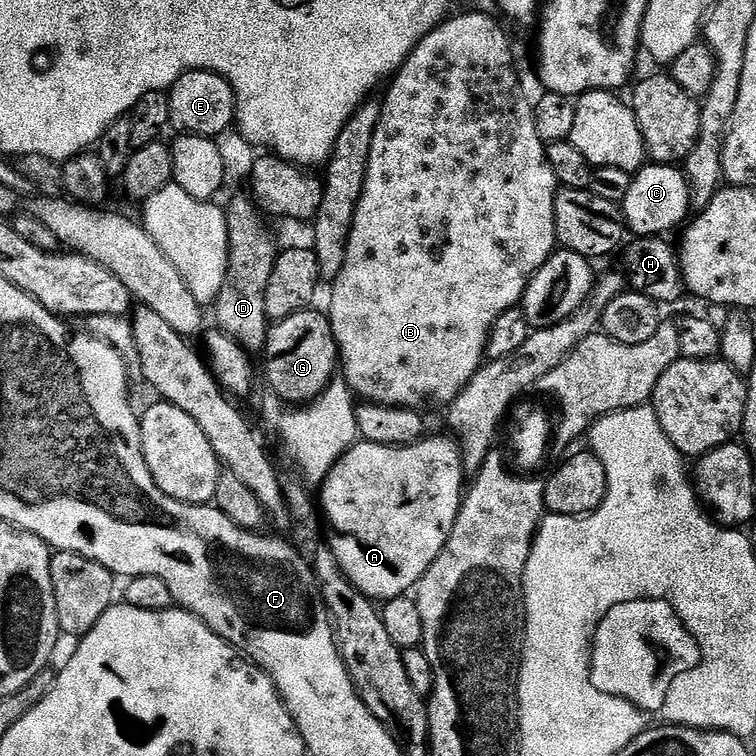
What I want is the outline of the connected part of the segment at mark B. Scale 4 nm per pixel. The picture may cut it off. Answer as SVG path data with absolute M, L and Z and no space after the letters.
M484 12L454 16L433 28L412 49L399 72L391 77L387 85L388 93L382 96L380 121L374 130L374 146L370 150L366 182L348 234L342 270L331 281L332 301L326 307L326 315L334 330L342 379L361 401L385 404L387 408L416 410L421 407L419 404L427 400L441 406L451 404L485 363L488 336L492 333L494 322L506 310L517 307L523 301L528 279L548 261L558 244L554 222L558 185L554 170L550 170L550 162L546 158L544 140L538 138L538 130L534 126L533 105L524 101L516 85L508 36L500 29L499 22Z

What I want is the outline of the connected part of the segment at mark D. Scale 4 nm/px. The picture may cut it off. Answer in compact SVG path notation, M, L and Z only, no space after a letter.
M251 195L236 196L226 205L228 220L228 269L222 290L216 296L216 320L219 331L225 332L250 354L260 354L268 343L270 321L266 314L266 286L274 274L278 255L276 240L268 229L265 213L256 207Z

